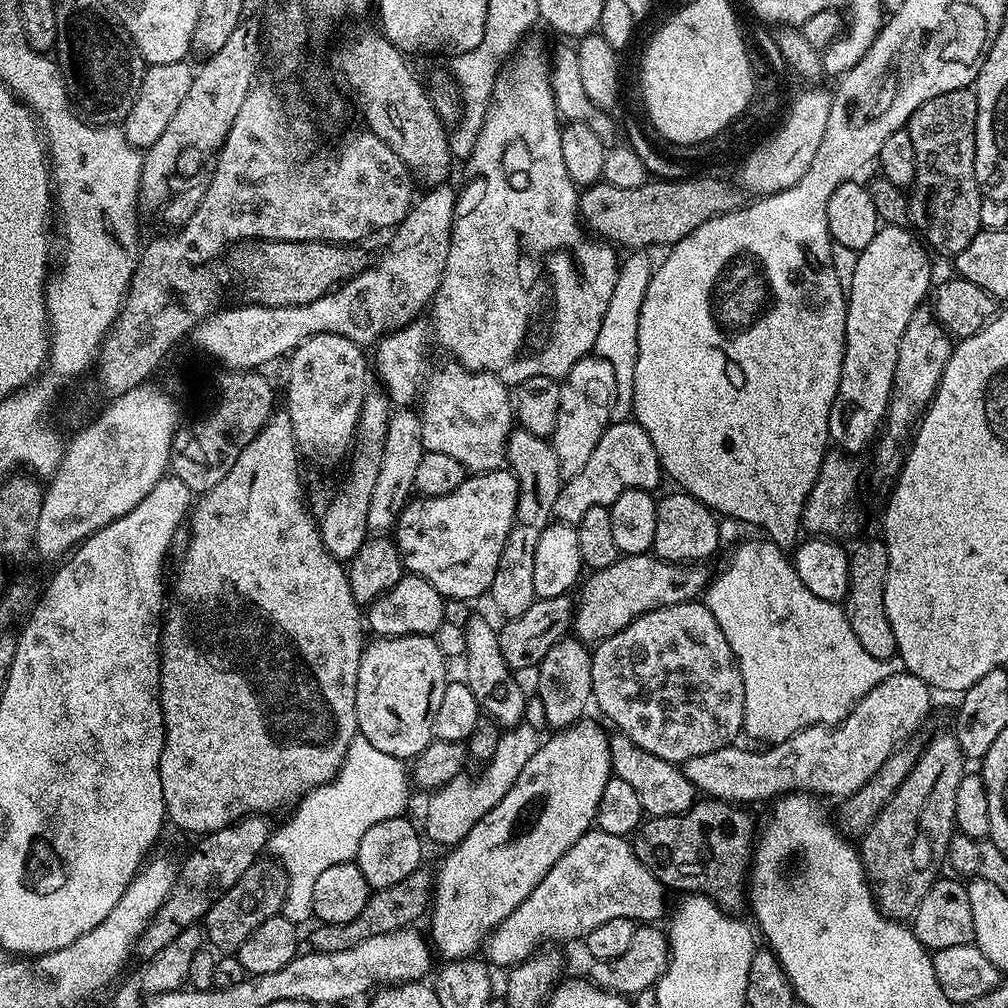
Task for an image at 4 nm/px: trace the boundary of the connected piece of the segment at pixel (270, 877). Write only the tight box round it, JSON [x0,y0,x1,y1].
[202,858,288,953]

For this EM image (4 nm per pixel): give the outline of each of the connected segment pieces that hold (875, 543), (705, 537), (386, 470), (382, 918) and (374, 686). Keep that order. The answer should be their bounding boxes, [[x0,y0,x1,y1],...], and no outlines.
[[842,539,897,660],[651,490,720,564],[366,408,426,534],[311,870,434,952],[356,636,450,762]]

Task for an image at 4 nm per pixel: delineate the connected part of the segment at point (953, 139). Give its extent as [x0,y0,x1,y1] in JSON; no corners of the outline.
[906,88,982,258]

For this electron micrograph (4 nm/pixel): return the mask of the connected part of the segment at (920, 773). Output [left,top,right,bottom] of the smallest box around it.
[858,731,966,922]

